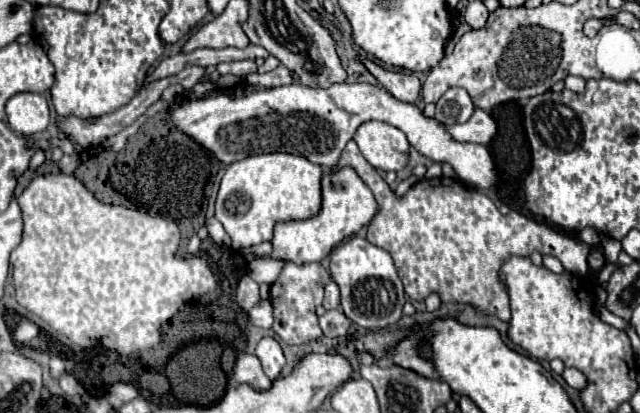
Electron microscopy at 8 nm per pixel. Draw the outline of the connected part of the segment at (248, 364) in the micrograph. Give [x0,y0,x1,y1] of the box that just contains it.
[232,353,272,391]

